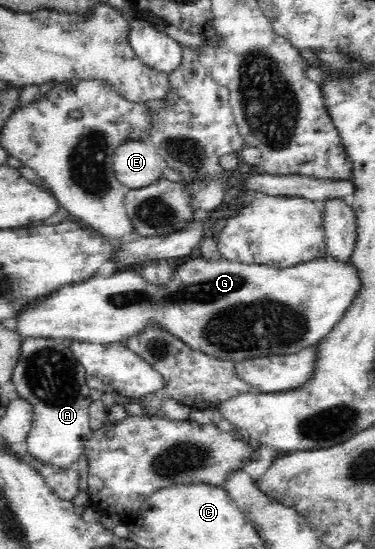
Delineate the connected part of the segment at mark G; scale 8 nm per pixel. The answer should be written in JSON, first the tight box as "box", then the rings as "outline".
{"box":[17,255,358,359],"outline":[[[200,255],[180,265],[166,283],[152,283],[142,275],[140,269],[125,269],[110,275],[107,272],[96,275],[88,282],[65,287],[53,297],[30,306],[17,319],[18,332],[25,338],[38,336],[85,341],[86,343],[108,345],[126,343],[146,330],[162,330],[182,340],[194,351],[220,356],[222,359],[254,359],[264,355],[278,355],[279,352],[298,351],[308,343],[316,343],[328,335],[342,319],[355,292],[358,291],[358,274],[350,263],[341,265],[330,257],[277,269],[266,265],[246,266],[232,263],[222,257],[206,259]]]}

